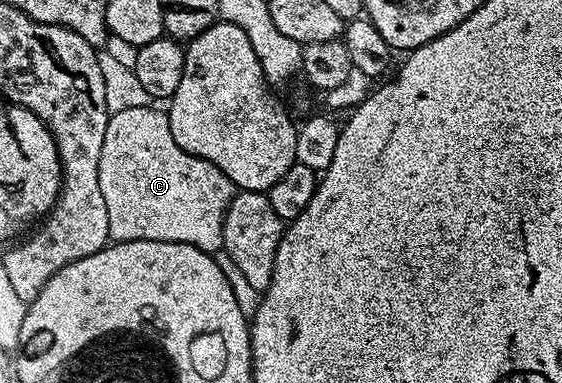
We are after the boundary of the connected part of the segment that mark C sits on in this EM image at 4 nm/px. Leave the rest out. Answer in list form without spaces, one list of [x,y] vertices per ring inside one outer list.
[[[151,106],[149,108],[137,108],[136,110],[120,110],[111,115],[108,126],[104,130],[104,146],[100,146],[98,177],[100,178],[100,194],[104,194],[104,202],[108,209],[108,230],[110,231],[111,241],[151,240],[152,242],[176,242],[177,244],[191,244],[211,254],[221,253],[223,251],[222,227],[224,226],[224,218],[234,197],[236,187],[229,180],[228,175],[224,174],[212,162],[193,156],[176,144],[176,140],[172,136],[167,113],[162,108],[161,110],[158,108],[161,107]]]

